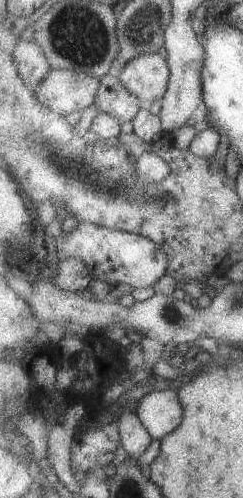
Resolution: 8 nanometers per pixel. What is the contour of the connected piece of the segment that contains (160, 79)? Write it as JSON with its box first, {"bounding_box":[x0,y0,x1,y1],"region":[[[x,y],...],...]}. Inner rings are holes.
{"bounding_box":[119,53,170,105],"region":[[[159,53],[132,59],[119,75],[124,86],[145,105],[162,100],[170,86],[170,63]]]}

